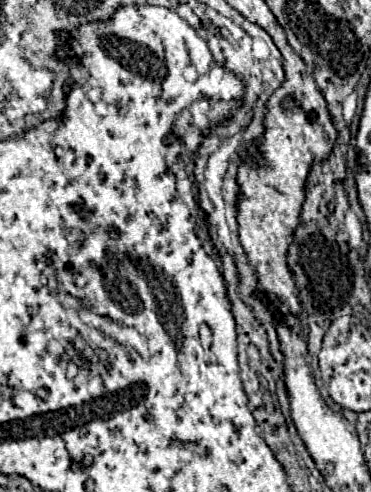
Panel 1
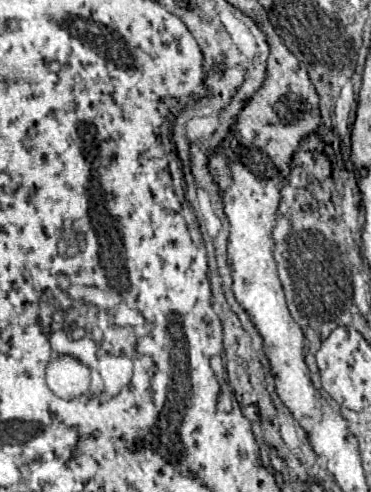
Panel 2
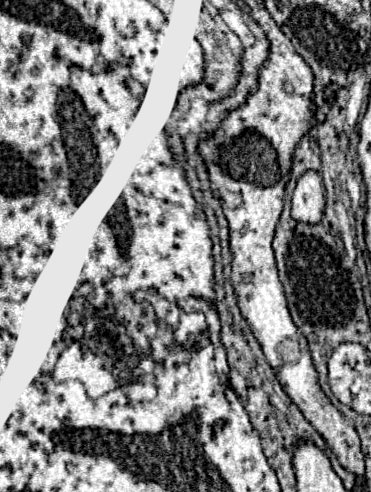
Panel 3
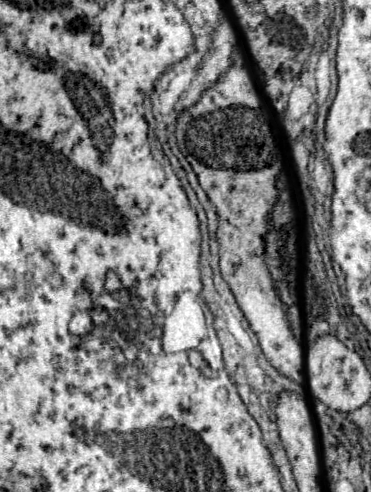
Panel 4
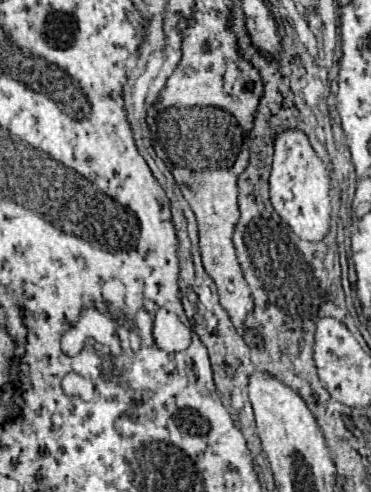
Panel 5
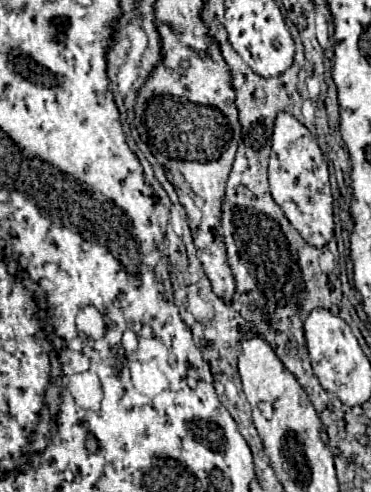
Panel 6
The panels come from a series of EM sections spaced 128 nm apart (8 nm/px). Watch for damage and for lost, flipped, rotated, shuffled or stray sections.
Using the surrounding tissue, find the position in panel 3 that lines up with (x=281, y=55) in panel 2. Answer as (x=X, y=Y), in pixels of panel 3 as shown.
(x=298, y=63)

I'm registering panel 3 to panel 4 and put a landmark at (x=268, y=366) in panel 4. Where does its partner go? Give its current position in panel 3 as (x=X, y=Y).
(x=267, y=375)

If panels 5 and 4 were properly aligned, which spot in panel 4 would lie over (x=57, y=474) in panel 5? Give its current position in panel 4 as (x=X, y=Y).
(x=66, y=472)

